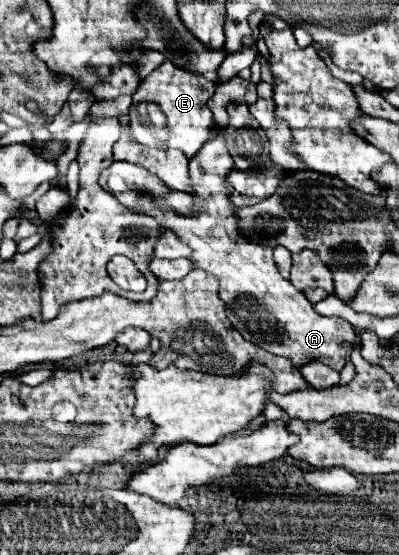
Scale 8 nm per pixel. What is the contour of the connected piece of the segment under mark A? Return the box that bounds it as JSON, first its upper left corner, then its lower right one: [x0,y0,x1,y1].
[131,78,359,368]

